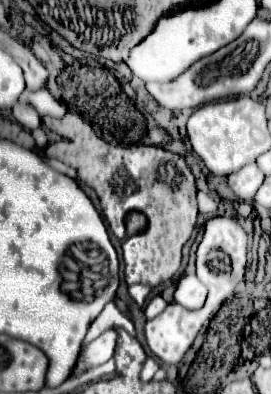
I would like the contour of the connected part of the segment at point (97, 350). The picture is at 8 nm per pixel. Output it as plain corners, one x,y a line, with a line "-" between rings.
112,326
84,350
82,358
78,360
78,364
74,368
74,374
80,374
90,366
98,366
98,364
104,364
106,360
110,360
114,356
116,340
118,340
118,330
116,330
116,326

